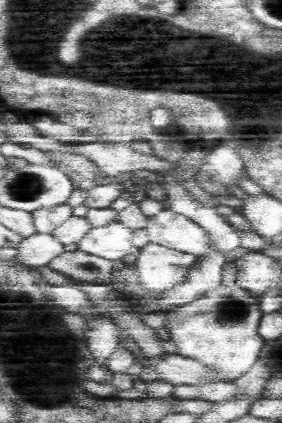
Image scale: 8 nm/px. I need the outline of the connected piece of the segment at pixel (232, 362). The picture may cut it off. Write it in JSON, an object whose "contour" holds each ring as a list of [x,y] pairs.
{"contour":[[[236,282],[226,286],[222,284],[206,292],[204,298],[168,310],[166,314],[166,328],[170,330],[170,340],[176,344],[178,354],[186,358],[196,358],[202,364],[214,368],[226,378],[226,382],[238,380],[260,360],[260,352],[264,346],[264,340],[260,338],[260,322],[264,318],[260,296],[246,292]]]}

